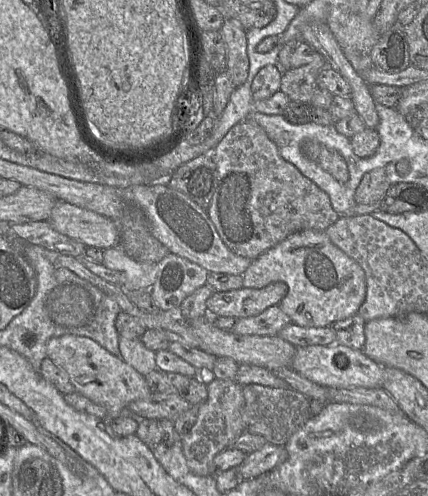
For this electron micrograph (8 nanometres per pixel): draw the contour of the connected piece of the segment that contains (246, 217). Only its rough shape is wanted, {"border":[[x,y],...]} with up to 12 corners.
{"border":[[253,120],[211,154],[207,213],[253,260],[340,217]]}

